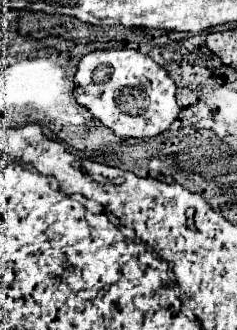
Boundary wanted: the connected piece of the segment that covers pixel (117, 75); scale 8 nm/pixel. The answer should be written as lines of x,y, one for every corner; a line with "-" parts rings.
100,49
100,51
92,51
92,53
84,55
78,61
74,77
76,77
74,97
76,97
78,105
86,107
96,119
102,121
102,125
110,127
122,139
128,139
128,137
136,137
136,139
154,137
154,135
166,131
180,113
180,107
176,103
176,85
168,77
166,69
162,69
154,59
150,59
148,55
142,55
136,49

